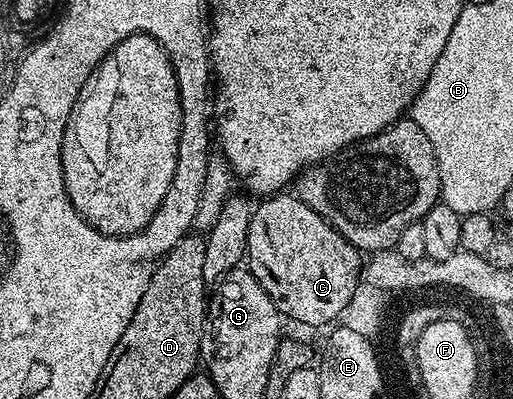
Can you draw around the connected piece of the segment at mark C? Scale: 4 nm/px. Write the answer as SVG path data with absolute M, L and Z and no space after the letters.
M276 193L264 198L260 207L256 206L249 221L246 266L258 279L261 289L269 293L275 302L280 316L296 319L299 323L308 323L311 327L319 327L322 323L334 324L335 318L342 316L355 298L355 290L361 284L361 252L346 237L337 233L329 221L325 221L309 205L299 200L298 194Z

